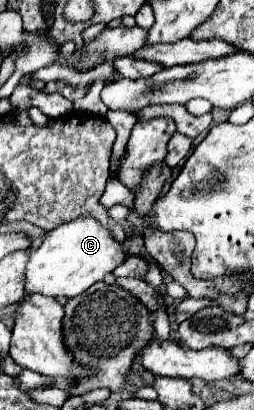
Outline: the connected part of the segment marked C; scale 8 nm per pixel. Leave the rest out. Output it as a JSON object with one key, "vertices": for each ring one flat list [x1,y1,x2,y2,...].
{"vertices":[[91,215,71,219,61,227,47,231,41,247,31,253,27,263,27,293,43,293,49,297,75,297,91,287,95,281,103,281,117,265,125,261,125,245,117,241,105,225]]}

